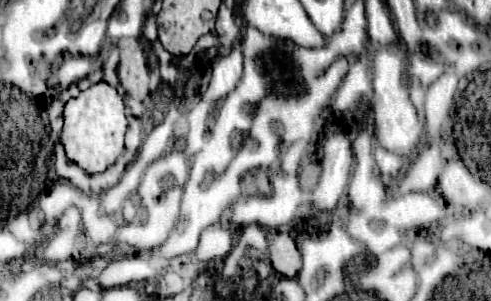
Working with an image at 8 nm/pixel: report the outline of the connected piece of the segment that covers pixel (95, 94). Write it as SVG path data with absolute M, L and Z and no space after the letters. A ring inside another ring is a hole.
M97 83L79 93L79 97L69 99L63 113L63 133L61 143L69 161L79 165L85 173L101 173L115 165L117 157L123 151L123 137L127 129L123 97L115 87L107 83Z

